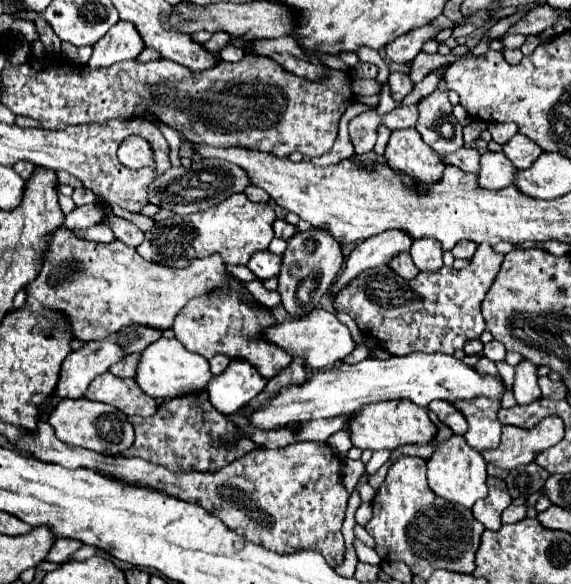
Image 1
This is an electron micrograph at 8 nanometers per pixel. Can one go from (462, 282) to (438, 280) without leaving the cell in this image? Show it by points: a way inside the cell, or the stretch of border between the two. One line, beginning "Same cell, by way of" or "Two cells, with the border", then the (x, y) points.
Same cell, by way of (450, 278)

